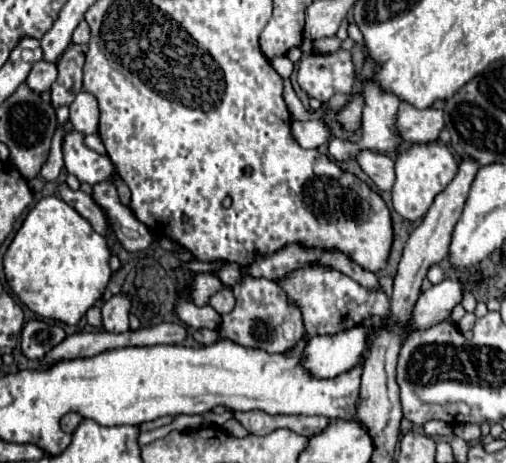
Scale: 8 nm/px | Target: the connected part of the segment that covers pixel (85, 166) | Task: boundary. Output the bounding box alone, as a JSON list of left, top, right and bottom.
[62,129,116,185]

